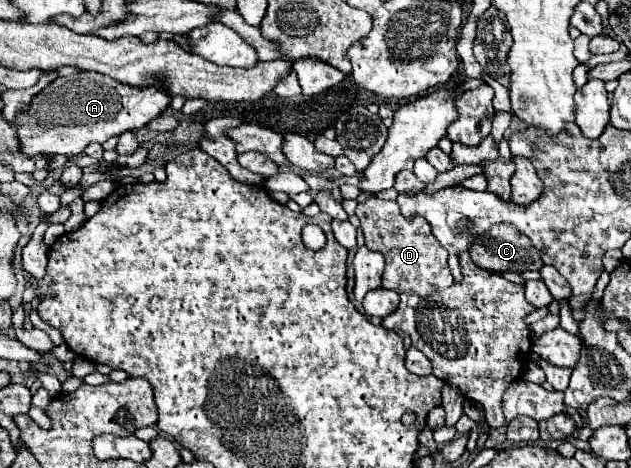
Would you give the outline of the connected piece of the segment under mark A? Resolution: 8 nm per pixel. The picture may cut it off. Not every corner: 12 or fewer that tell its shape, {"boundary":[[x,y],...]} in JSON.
{"boundary":[[56,78],[18,114],[26,156],[78,156],[170,106],[162,88]]}

